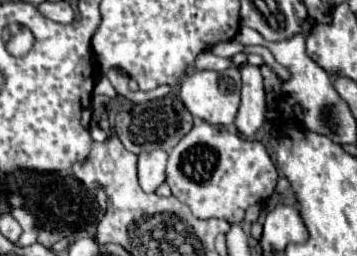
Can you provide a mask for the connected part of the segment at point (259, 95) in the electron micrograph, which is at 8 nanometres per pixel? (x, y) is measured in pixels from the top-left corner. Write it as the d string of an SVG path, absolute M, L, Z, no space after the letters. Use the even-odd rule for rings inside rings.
M246 64L242 70L242 102L236 114L236 128L242 136L252 138L266 122L266 94L258 66Z

